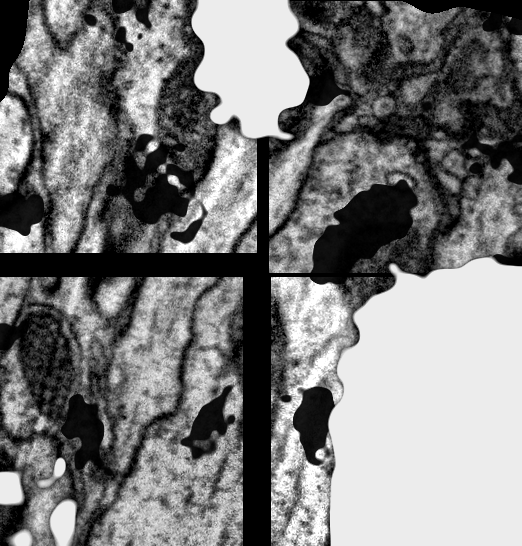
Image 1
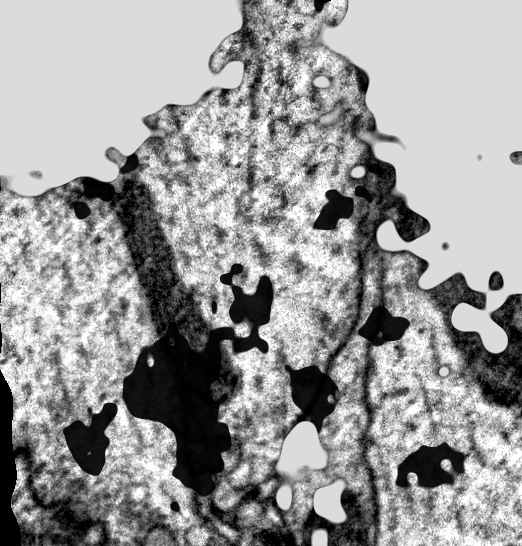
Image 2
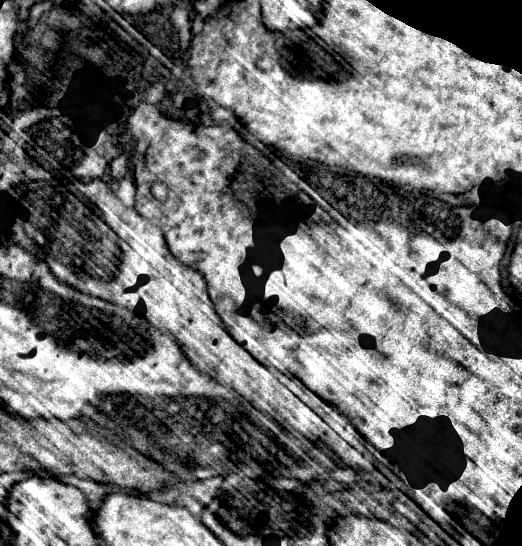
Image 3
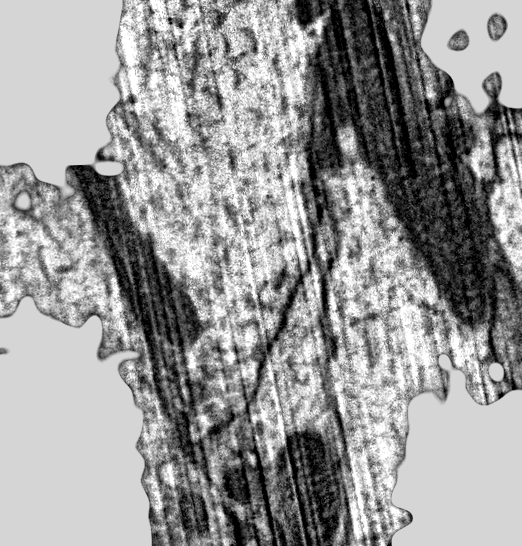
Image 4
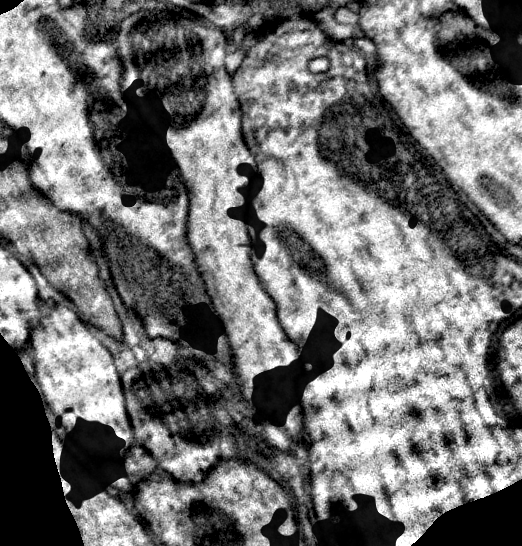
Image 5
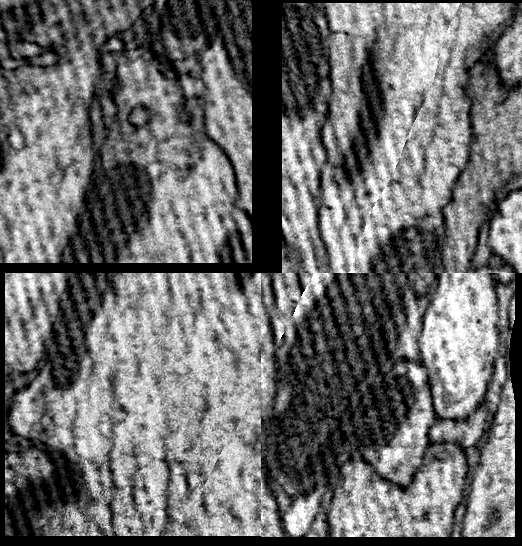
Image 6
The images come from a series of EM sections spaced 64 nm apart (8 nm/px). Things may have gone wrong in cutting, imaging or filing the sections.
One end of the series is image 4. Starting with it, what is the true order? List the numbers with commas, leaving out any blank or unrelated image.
4, 2, 6, 3, 5, 1

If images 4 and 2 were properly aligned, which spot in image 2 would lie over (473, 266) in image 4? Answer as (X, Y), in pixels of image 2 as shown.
(514, 351)

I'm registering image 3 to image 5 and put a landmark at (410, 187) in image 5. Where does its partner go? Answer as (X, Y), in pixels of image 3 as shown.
(346, 206)

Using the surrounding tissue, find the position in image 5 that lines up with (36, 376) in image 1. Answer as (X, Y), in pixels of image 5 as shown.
(179, 428)

